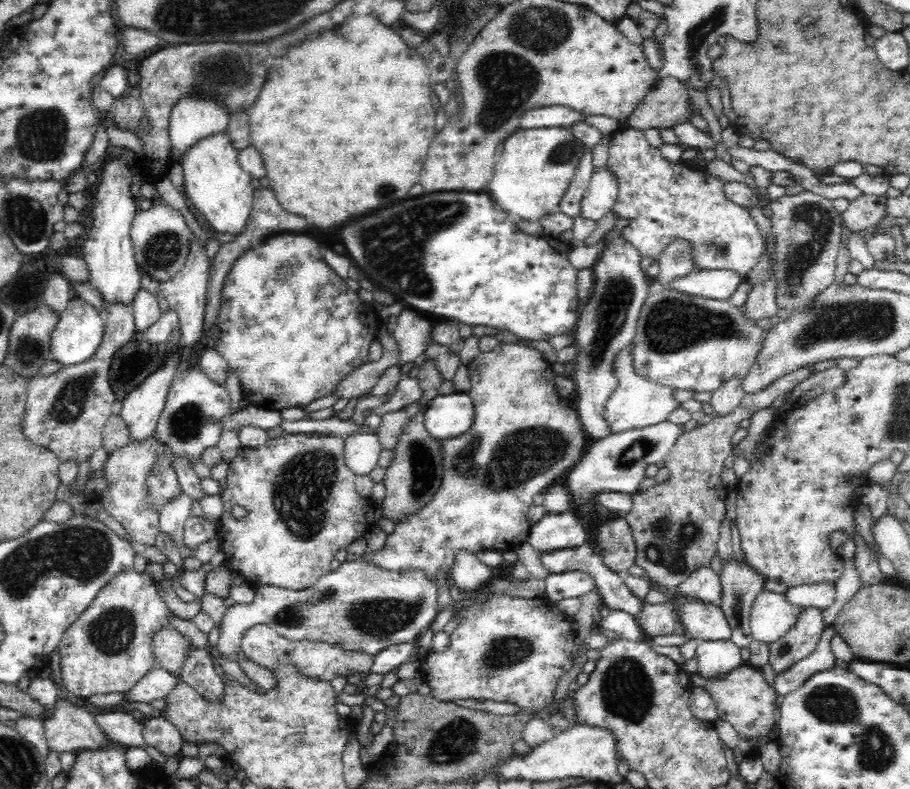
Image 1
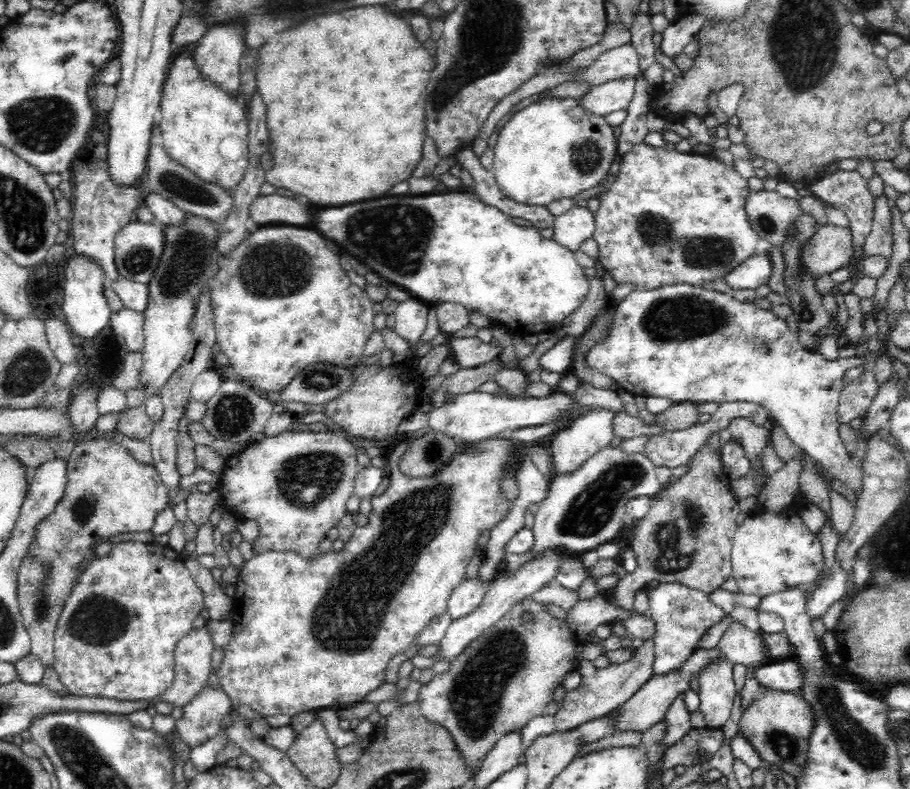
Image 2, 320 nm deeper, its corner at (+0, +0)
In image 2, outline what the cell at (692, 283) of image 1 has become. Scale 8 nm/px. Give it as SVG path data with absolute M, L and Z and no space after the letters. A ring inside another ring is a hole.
M763 245L738 268L732 269L732 272L725 276L725 280L732 291L756 290L760 286L768 284L768 280L772 276L772 265L768 247Z

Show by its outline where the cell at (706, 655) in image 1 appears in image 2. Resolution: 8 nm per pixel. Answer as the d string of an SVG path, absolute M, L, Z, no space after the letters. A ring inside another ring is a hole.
M712 662L699 674L699 711L704 717L704 728L720 729L728 722L736 689L728 662Z

